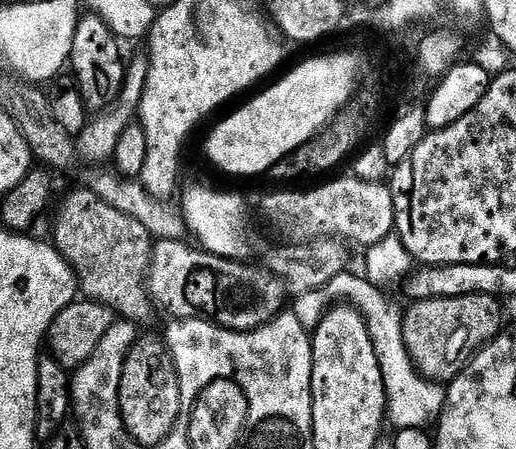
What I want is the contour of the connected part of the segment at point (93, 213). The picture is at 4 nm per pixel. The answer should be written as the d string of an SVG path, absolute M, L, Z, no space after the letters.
M88 190L70 192L54 216L52 243L74 269L81 295L108 306L121 319L143 322L150 316L152 301L144 277L150 264L152 237L136 218L112 210Z

